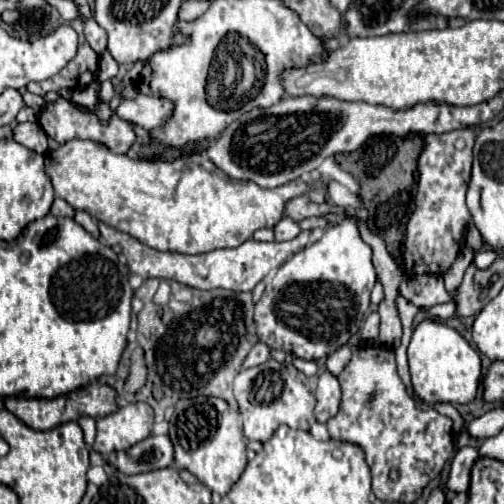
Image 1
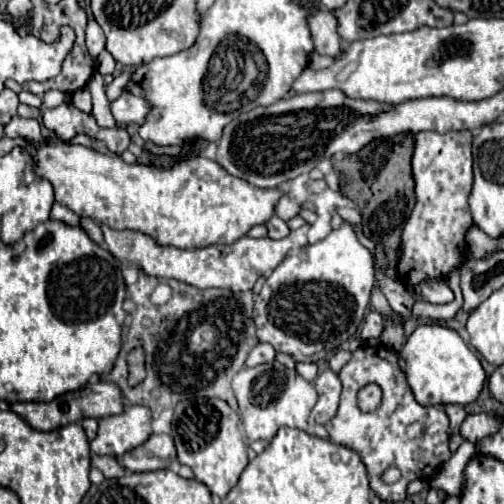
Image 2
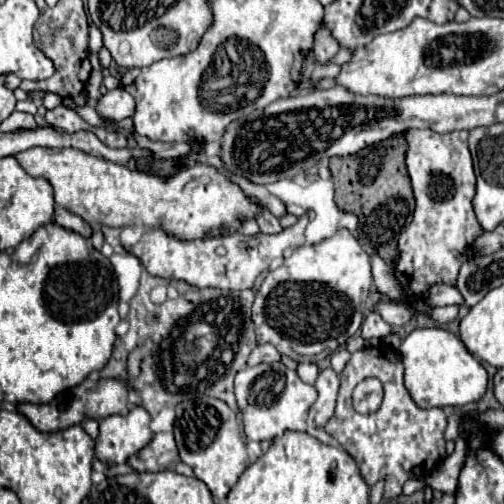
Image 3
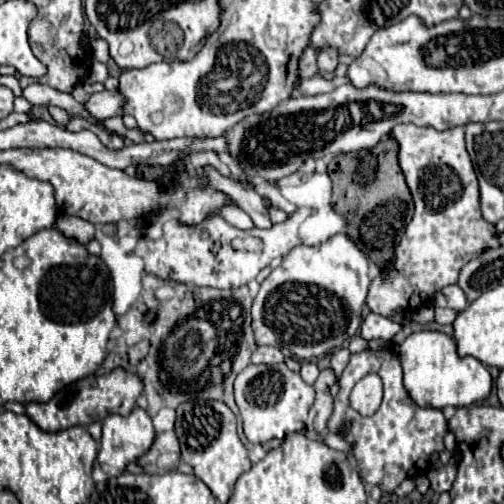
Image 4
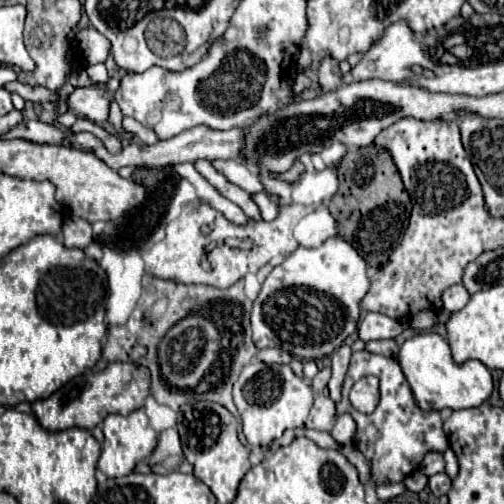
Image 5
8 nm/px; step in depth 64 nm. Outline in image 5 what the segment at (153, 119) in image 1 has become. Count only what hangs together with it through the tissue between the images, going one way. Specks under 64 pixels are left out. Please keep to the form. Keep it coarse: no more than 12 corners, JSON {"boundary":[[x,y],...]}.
{"boundary":[[74,88],[68,110],[92,122],[106,122],[110,94]]}

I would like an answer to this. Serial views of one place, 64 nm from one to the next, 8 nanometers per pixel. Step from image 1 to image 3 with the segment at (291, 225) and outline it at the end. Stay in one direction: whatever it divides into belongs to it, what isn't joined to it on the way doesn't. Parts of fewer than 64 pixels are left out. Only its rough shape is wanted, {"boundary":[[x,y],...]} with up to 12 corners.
{"boundary":[[268,210],[256,214],[256,222],[264,234],[278,234],[282,226]]}

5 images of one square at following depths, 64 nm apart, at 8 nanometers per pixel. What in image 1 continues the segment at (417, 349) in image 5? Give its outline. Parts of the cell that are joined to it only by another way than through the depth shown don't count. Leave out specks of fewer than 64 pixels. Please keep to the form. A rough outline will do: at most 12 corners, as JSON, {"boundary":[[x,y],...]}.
{"boundary":[[424,320],[408,346],[426,404],[474,400],[478,352],[450,326]]}

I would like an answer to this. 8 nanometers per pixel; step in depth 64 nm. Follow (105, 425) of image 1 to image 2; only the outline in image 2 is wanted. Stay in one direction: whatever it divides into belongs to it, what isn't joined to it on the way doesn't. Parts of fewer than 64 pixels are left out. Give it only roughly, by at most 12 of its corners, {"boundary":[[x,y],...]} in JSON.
{"boundary":[[146,406],[100,418],[90,448],[118,458],[148,440]]}

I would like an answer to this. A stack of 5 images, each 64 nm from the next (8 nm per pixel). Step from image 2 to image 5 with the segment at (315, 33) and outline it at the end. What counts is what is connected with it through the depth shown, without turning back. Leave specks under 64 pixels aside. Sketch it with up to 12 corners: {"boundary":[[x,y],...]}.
{"boundary":[[324,58],[318,68],[322,92],[340,86],[342,72],[334,58]]}

